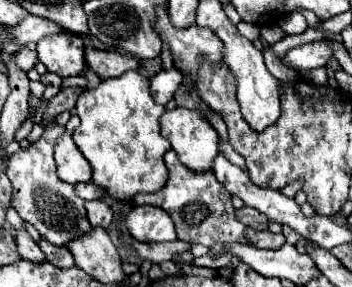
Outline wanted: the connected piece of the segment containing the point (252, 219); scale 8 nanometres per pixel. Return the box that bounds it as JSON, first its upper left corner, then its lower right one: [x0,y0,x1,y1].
[235,206,267,230]

